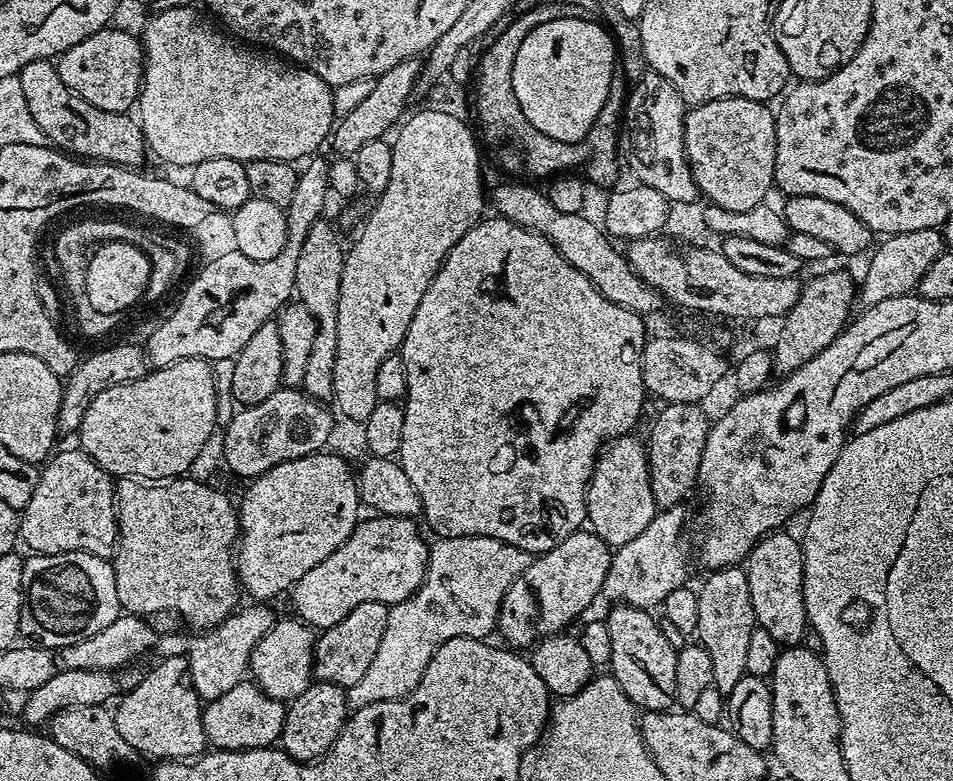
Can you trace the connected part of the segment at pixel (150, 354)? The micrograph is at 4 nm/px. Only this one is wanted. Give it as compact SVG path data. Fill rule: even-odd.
M312 158L303 165L296 177L294 198L286 209L288 217L288 237L282 254L274 258L251 260L246 254L234 252L204 264L200 276L188 284L184 297L176 304L176 309L163 321L157 323L146 345L146 355L153 369L165 368L179 360L206 360L215 362L233 359L258 326L273 319L285 304L293 299L298 274L298 254L302 242L314 221L321 219L324 203L330 197L328 187L329 161Z

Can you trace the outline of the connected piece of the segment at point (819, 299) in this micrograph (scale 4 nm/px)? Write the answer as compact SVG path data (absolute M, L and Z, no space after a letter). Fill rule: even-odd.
M824 272L805 283L798 302L782 318L780 337L774 347L774 368L777 373L787 374L806 366L810 358L822 354L834 338L843 332L853 315L852 304L858 300L858 284L848 272Z

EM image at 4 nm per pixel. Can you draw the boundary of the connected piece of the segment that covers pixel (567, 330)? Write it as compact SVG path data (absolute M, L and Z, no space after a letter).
M481 219L450 249L426 294L422 294L422 302L418 302L414 318L410 318L406 338L400 343L398 355L406 366L408 395L402 401L404 421L398 463L406 470L414 490L418 490L422 520L436 531L437 537L485 536L539 554L549 552L558 542L570 538L570 534L581 531L588 515L588 483L602 449L618 437L629 435L644 412L646 389L640 359L644 357L646 343L645 317L610 302L586 274L574 270L562 258L545 236L518 226L513 220L488 219Z

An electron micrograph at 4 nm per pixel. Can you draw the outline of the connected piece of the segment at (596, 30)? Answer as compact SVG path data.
M561 18L545 22L526 35L518 47L513 64L513 88L522 114L536 134L549 136L557 145L579 145L594 126L598 114L608 97L608 87L618 68L617 44L611 31L595 19Z

